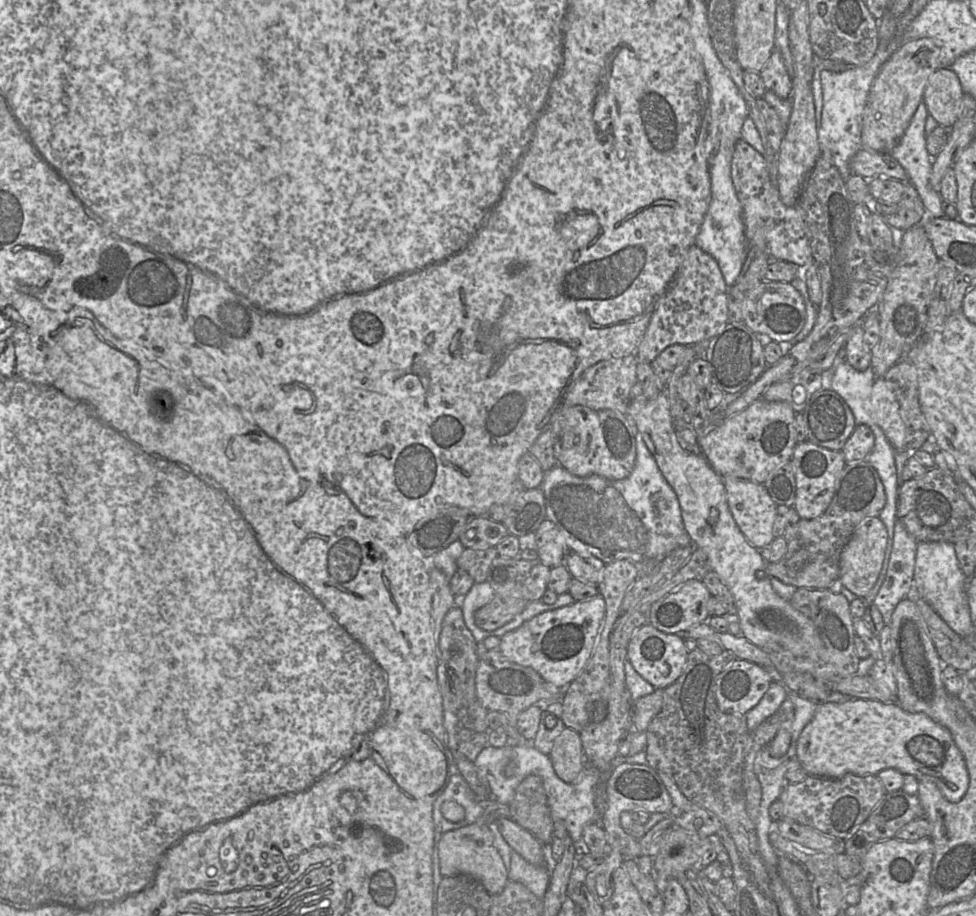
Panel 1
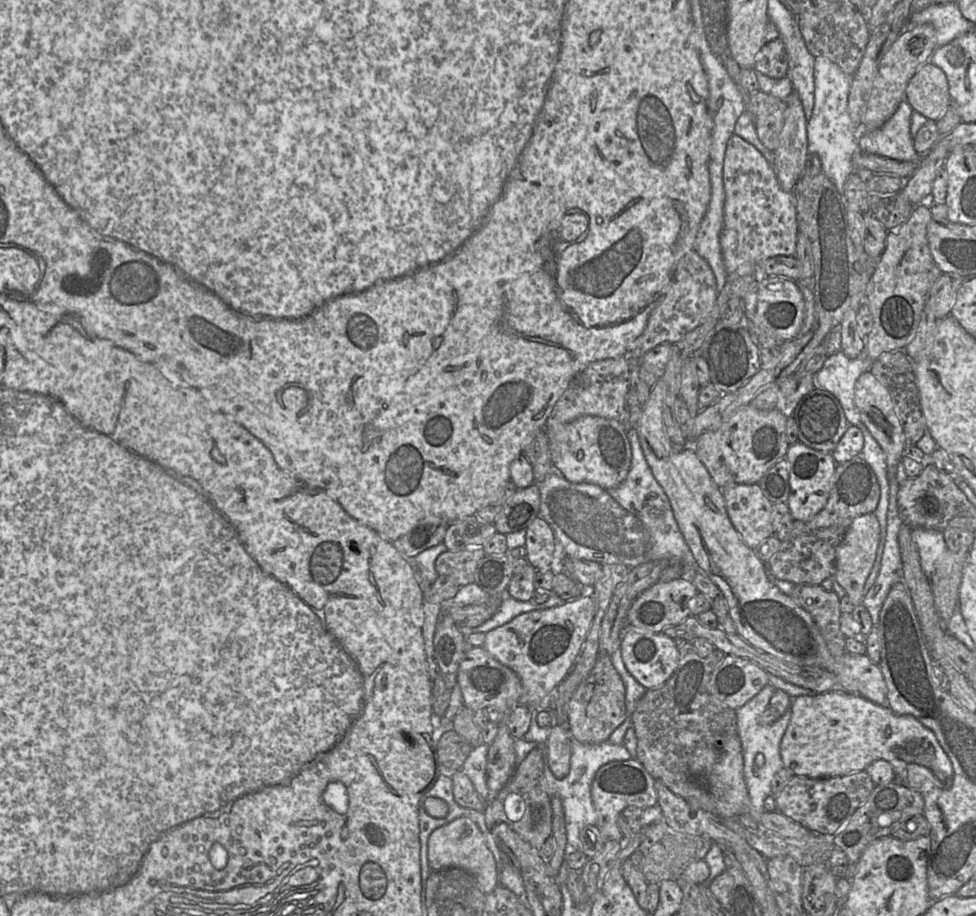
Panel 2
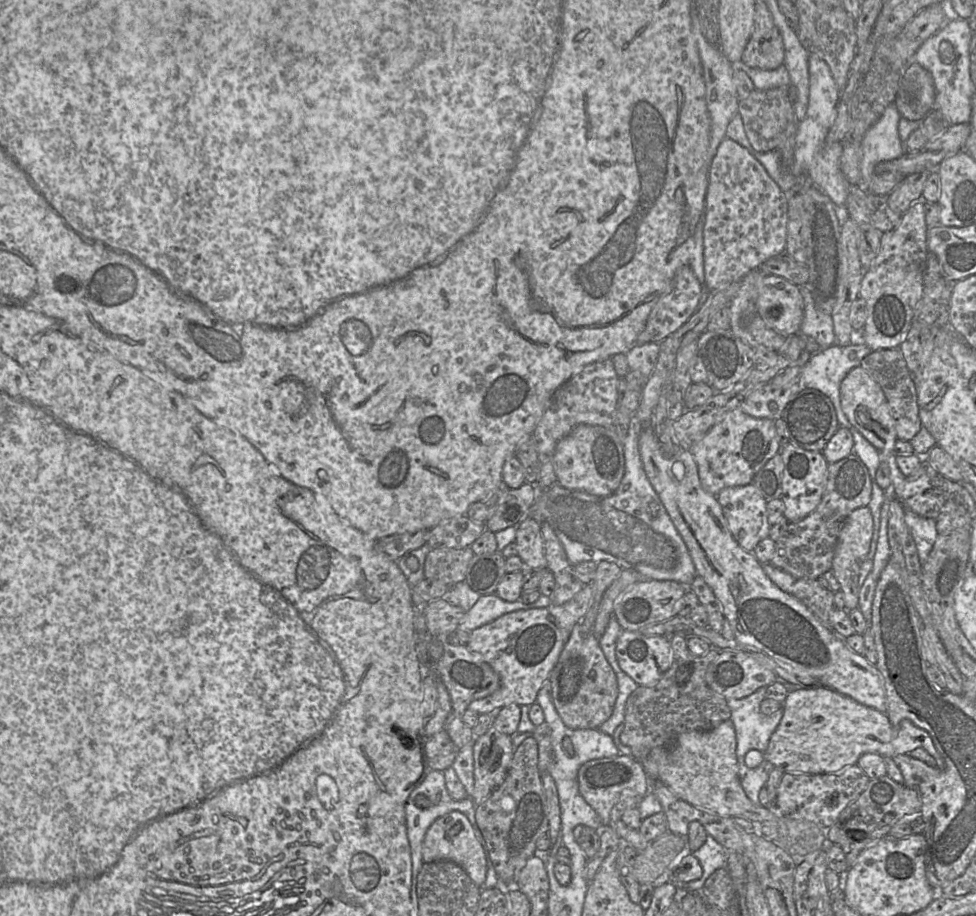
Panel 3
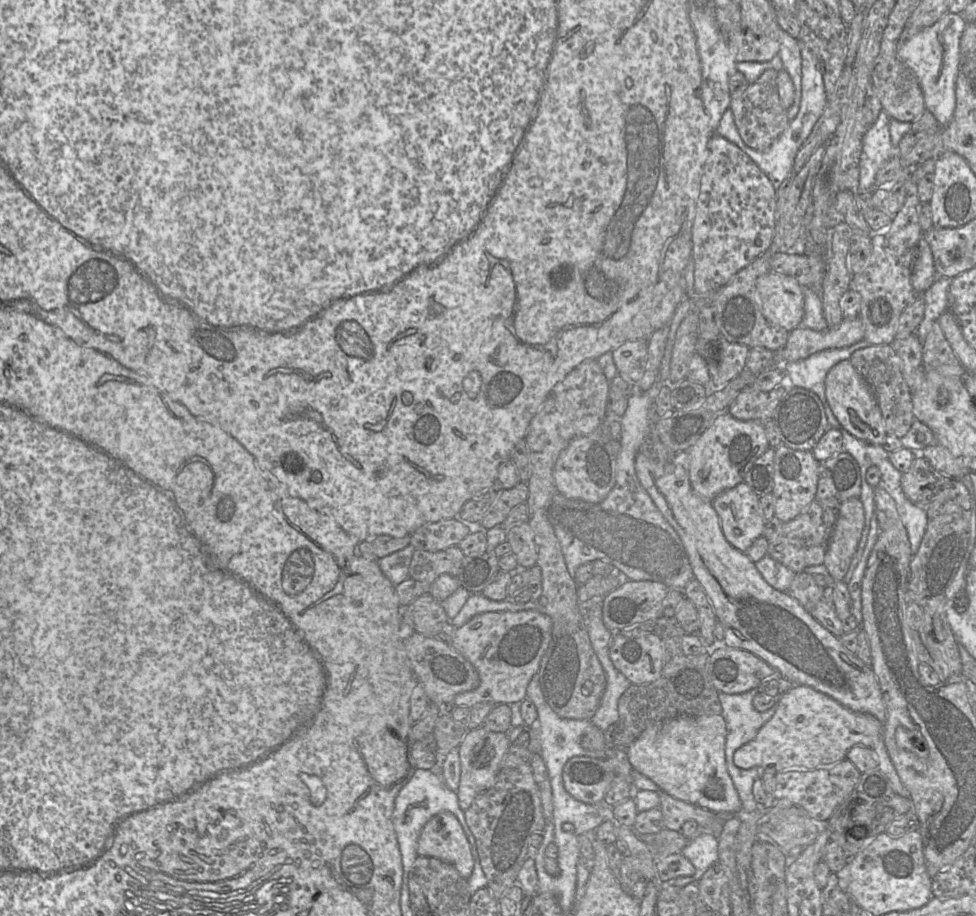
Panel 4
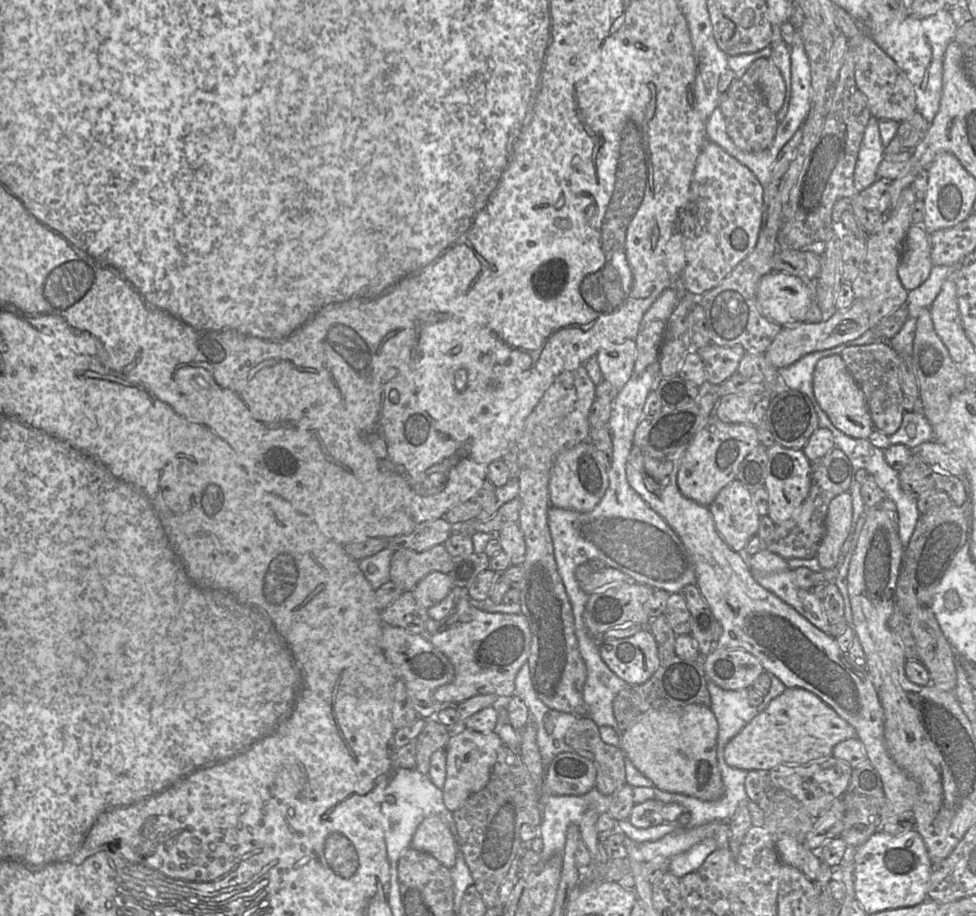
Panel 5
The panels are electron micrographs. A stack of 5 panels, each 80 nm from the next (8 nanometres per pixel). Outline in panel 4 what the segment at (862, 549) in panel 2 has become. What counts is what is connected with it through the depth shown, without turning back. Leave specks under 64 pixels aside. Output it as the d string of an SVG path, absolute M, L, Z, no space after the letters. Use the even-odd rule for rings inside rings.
M851 498L842 503L823 562L830 576L836 581L833 590L832 605L841 620L845 620L851 614L851 595L847 584L856 568L856 565L854 565L854 556L864 528L865 512L860 499Z

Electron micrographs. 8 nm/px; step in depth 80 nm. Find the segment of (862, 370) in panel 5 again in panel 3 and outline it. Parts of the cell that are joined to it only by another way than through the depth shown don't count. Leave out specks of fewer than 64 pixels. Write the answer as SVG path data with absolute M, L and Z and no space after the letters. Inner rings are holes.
M899 348L871 351L863 358L860 367L881 387L890 408L897 438L910 442L921 429L922 422L919 417L916 386L901 351Z

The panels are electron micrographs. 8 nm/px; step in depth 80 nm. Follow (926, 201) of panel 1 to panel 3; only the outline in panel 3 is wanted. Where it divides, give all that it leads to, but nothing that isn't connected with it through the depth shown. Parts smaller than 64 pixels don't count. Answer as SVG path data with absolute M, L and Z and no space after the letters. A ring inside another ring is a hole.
M894 105L885 108L879 119L865 132L860 143L858 186L869 191L876 166L906 153L898 134L901 115Z

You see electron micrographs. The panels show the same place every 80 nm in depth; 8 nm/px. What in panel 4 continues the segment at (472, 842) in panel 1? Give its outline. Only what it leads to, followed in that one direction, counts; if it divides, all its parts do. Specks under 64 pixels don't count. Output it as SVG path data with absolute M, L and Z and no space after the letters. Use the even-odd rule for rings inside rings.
M450 812L437 814L425 824L418 838L417 853L452 864L465 879L474 870L470 843L459 820Z

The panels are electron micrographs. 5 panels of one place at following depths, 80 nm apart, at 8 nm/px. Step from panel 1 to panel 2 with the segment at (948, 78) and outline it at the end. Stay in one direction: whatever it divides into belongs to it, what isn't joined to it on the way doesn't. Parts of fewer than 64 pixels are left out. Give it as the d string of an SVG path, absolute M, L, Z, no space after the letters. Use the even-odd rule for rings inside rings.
M930 62L923 64L907 85L905 101L929 120L942 118L951 104L945 73Z

